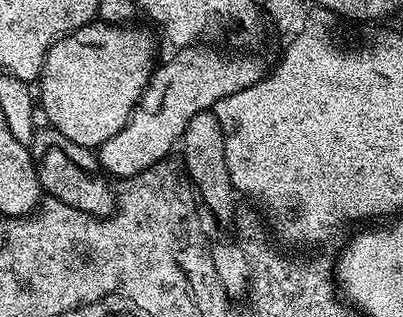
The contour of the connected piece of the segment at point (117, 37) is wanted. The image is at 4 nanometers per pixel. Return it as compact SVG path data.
M90 23L79 27L75 32L59 38L49 48L41 68L39 86L39 109L52 128L59 130L67 139L83 147L96 150L111 135L119 135L129 122L133 108L139 103L147 83L153 78L155 60L153 61L153 37L145 29L133 29L129 25L107 25Z

